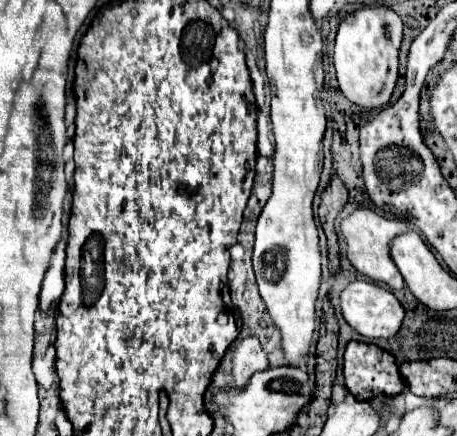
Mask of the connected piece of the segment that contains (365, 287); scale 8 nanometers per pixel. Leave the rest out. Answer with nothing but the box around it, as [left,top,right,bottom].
[341,282,405,338]

